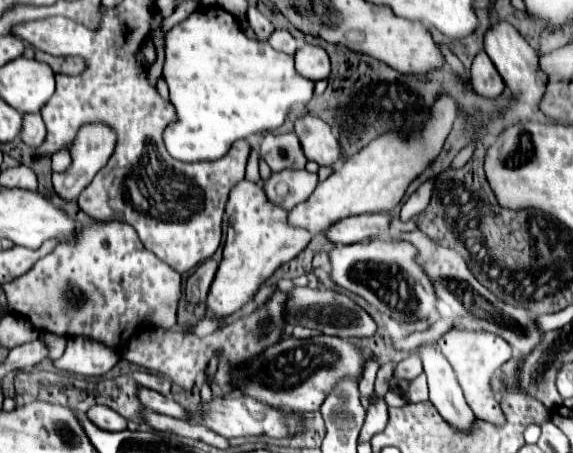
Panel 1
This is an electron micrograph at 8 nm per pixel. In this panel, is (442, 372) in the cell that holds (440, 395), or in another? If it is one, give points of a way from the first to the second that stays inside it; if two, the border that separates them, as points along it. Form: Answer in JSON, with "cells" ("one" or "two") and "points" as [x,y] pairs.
{"cells":"one","points":[[443,384]]}

